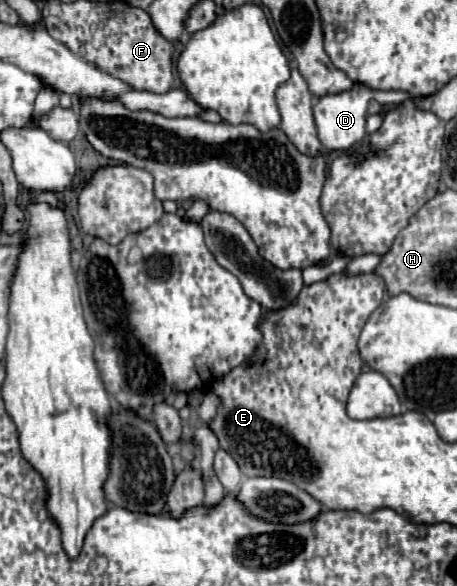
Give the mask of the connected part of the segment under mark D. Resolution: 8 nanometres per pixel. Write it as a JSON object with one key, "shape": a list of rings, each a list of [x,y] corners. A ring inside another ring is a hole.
{"shape":[[[356,85],[344,93],[320,97],[314,105],[314,121],[316,121],[316,129],[318,129],[318,137],[320,137],[322,145],[328,151],[336,151],[336,149],[350,149],[352,145],[360,143],[366,137],[366,115],[368,115],[366,105],[368,105],[368,101],[384,99],[388,95],[398,95],[398,93],[374,91],[374,89],[368,89],[366,85]]]}

